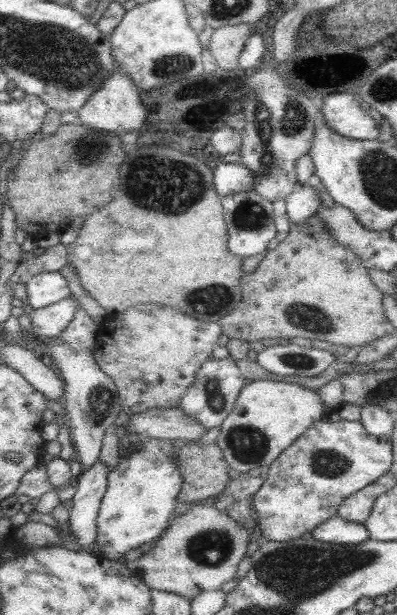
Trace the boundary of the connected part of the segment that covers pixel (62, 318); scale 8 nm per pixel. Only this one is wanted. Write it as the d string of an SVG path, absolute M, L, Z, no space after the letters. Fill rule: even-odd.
M71 296L42 309L35 309L31 317L33 334L39 336L59 336L63 330L75 319L75 315L82 309L81 303Z

